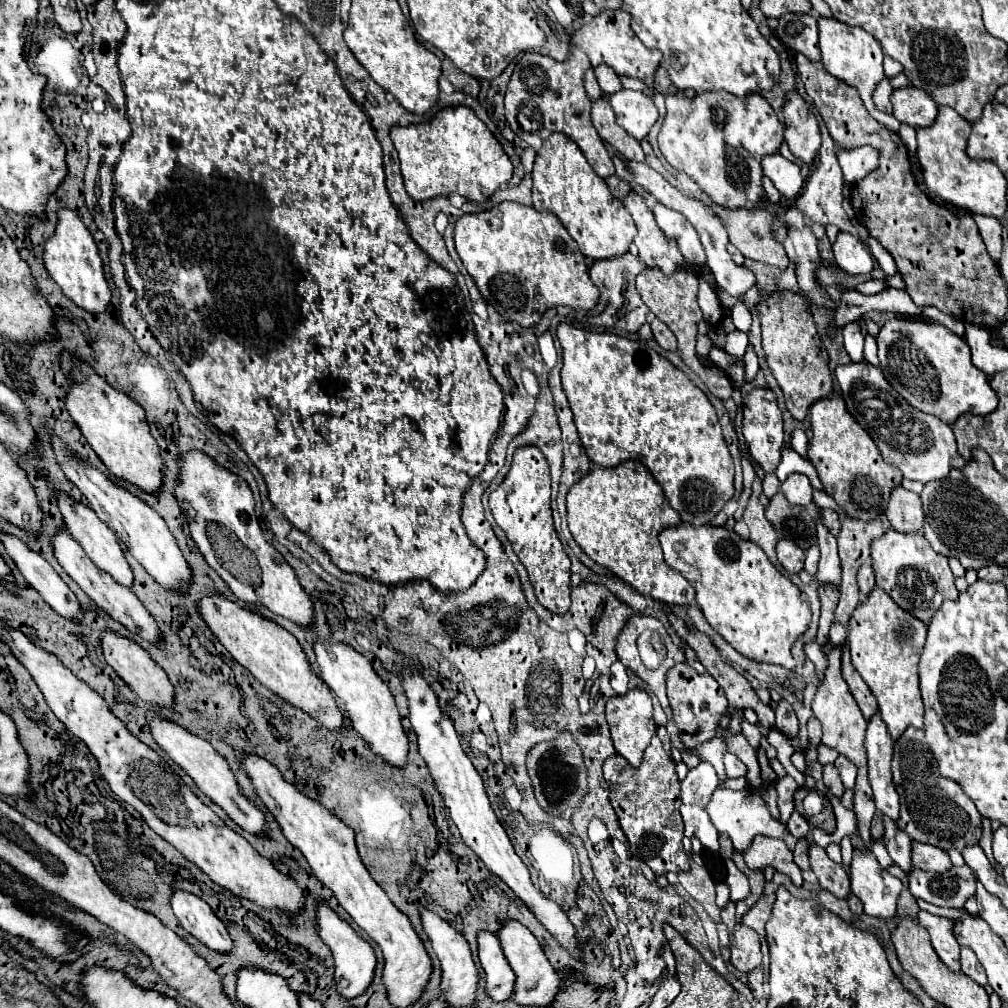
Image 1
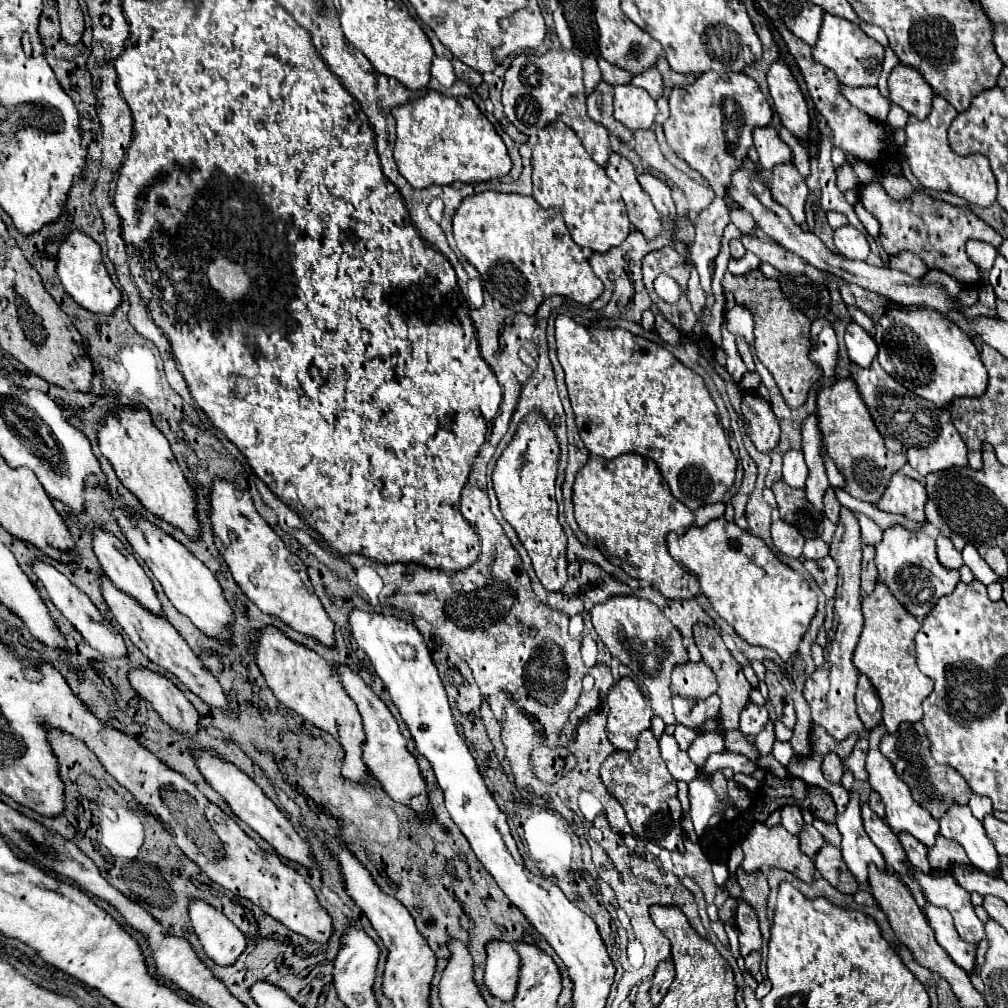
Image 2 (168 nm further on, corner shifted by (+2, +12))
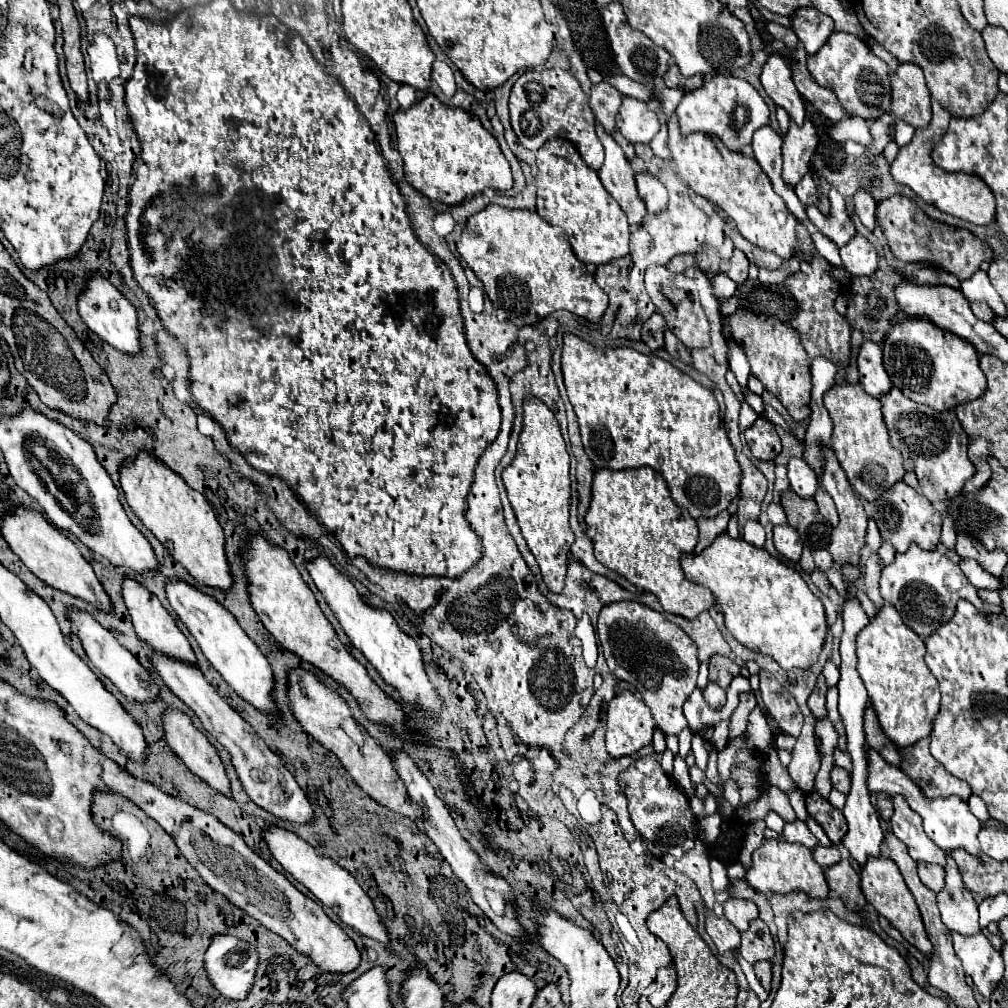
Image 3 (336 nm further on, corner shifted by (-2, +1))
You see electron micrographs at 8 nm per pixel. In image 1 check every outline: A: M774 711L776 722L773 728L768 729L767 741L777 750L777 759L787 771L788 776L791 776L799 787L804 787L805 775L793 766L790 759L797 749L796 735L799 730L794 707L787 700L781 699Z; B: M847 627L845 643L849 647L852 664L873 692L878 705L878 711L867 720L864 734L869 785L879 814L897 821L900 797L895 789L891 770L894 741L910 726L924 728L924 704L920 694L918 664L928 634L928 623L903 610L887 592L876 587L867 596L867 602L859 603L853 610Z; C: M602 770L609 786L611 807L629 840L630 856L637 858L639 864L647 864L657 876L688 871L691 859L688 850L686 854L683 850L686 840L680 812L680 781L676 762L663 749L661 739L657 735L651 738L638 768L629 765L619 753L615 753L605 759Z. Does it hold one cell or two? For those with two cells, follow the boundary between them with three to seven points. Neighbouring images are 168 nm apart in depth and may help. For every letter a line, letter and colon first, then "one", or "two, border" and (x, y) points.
A: two, border (773, 727), (776, 727), (785, 736), (795, 739)
B: two, border (878, 711), (881, 714), (889, 736), (894, 740)
C: one

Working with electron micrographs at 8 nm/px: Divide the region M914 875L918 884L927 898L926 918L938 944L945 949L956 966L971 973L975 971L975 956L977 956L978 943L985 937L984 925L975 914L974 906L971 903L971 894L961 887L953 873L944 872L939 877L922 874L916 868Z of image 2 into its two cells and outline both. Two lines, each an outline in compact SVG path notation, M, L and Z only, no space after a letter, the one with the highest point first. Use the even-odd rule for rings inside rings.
M916 868L914 875L927 898L928 904L945 908L953 916L954 929L967 942L979 943L985 937L984 925L975 914L971 894L961 887L953 873L944 872L939 877L922 874Z
M933 904L926 906L926 918L938 944L945 949L956 966L971 973L975 971L975 956L977 956L978 943L967 942L961 938L954 929L953 916L945 908L938 908Z

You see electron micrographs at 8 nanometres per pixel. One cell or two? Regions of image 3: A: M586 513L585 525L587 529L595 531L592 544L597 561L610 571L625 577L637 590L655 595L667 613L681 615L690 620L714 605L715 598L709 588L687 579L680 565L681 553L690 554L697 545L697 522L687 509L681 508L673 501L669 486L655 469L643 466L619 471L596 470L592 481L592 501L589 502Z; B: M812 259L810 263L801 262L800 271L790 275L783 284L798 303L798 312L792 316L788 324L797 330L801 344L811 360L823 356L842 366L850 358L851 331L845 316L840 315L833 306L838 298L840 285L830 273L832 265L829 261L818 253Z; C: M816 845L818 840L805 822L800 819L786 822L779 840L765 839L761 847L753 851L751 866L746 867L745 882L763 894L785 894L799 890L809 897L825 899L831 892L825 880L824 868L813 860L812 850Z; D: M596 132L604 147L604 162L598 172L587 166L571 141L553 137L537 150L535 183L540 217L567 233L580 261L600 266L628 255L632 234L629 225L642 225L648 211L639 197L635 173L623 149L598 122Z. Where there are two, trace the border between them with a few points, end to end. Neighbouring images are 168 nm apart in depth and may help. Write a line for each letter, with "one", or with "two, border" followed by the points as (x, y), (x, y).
A: one
B: one
C: two, border (781, 838), (788, 842), (804, 844), (811, 850)
D: two, border (598, 172), (600, 182), (620, 206), (630, 224)

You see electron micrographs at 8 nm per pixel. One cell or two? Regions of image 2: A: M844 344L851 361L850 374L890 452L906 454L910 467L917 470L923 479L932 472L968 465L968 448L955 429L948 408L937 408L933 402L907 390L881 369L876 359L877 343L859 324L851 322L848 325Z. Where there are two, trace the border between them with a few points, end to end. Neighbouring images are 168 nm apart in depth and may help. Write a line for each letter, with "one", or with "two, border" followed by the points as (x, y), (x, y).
A: two, border (875, 358), (868, 367), (861, 367), (851, 363)

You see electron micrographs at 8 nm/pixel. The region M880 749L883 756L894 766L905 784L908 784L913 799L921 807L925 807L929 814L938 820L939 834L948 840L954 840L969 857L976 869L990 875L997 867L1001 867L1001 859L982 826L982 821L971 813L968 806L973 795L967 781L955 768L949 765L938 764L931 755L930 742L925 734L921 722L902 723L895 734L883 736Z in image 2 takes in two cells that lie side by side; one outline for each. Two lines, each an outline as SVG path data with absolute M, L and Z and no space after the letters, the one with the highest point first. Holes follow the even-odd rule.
M920 721L902 723L895 734L885 734L880 749L883 756L893 764L895 773L908 784L913 799L921 807L925 807L935 820L938 820L953 803L968 805L973 795L969 784L955 768L936 762L931 755L930 742Z
M953 803L938 818L939 834L948 840L954 840L969 857L976 869L990 875L1001 867L1001 859L982 826L982 821L971 813L968 805Z

